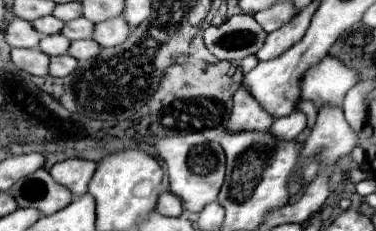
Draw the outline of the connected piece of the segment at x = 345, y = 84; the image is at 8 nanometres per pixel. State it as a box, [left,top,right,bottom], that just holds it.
[299,55,359,109]

